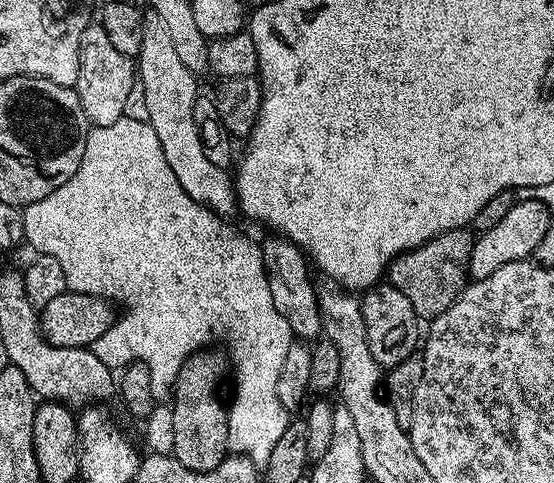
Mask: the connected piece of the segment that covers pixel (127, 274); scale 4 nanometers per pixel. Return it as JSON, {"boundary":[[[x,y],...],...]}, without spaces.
{"boundary":[[[125,114],[117,122],[113,122],[113,126],[101,126],[100,128],[92,127],[87,134],[87,141],[85,142],[85,154],[81,158],[81,166],[77,166],[77,174],[73,174],[73,178],[69,178],[69,182],[65,182],[65,186],[57,186],[57,190],[53,190],[53,194],[49,194],[45,198],[41,198],[37,202],[26,205],[22,209],[23,214],[23,239],[29,245],[32,244],[36,249],[34,250],[41,256],[55,256],[57,262],[61,262],[61,270],[65,270],[65,282],[68,289],[73,292],[80,292],[85,295],[99,296],[101,299],[108,302],[114,302],[116,305],[124,304],[127,309],[124,312],[118,313],[117,319],[112,324],[109,330],[105,330],[105,334],[101,334],[101,338],[97,338],[97,342],[93,345],[93,351],[97,354],[97,358],[101,358],[101,362],[105,362],[105,366],[109,366],[112,370],[122,370],[128,364],[133,363],[135,360],[145,362],[145,366],[149,366],[151,371],[151,389],[155,395],[156,401],[163,402],[172,395],[175,379],[179,377],[179,371],[183,368],[183,363],[190,358],[194,352],[206,349],[208,347],[207,340],[224,340],[227,343],[225,347],[226,355],[229,357],[229,368],[233,373],[233,380],[235,376],[235,397],[229,400],[229,407],[227,410],[227,417],[229,418],[229,446],[227,447],[228,453],[236,456],[245,456],[247,459],[252,460],[256,466],[262,466],[269,462],[269,454],[273,454],[273,446],[277,446],[277,441],[281,439],[281,434],[285,434],[287,425],[289,423],[289,413],[281,406],[281,402],[277,398],[277,374],[281,374],[281,365],[285,363],[285,354],[289,354],[289,346],[293,342],[293,333],[289,322],[285,322],[285,318],[281,318],[281,314],[277,314],[277,306],[273,306],[273,297],[269,294],[269,282],[265,278],[265,262],[263,261],[263,249],[258,243],[255,244],[247,236],[242,236],[239,232],[233,232],[229,225],[230,223],[224,222],[215,213],[210,212],[203,204],[197,203],[193,198],[189,198],[189,194],[185,194],[185,190],[181,190],[181,182],[177,182],[176,176],[173,175],[173,170],[169,168],[169,162],[165,160],[165,153],[161,150],[161,141],[158,140],[156,132],[153,131],[153,126],[148,124],[146,119],[139,118],[134,120],[131,114]]]}

